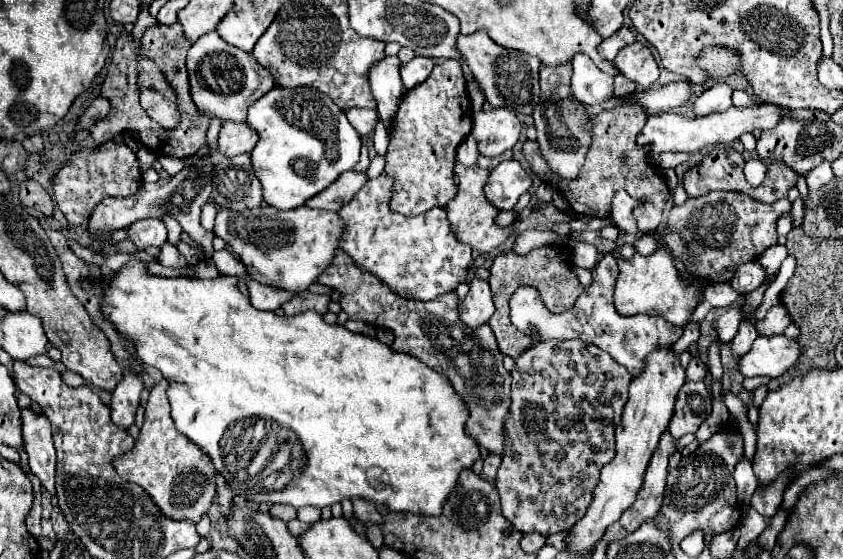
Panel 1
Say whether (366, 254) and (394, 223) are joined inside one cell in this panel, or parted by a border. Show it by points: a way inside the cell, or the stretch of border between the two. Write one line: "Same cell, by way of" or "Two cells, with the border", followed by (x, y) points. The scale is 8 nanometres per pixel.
Same cell, by way of (385, 236)

